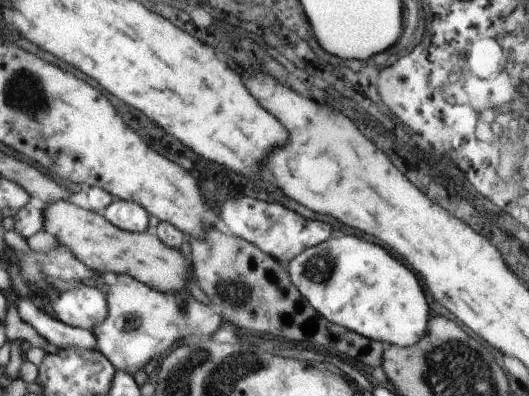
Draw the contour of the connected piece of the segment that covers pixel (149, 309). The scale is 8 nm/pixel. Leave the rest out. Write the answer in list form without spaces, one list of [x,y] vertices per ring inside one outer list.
[[[119,274],[116,283],[105,285],[104,290],[110,312],[107,320],[92,331],[98,350],[107,355],[118,372],[136,374],[156,356],[170,352],[182,338],[210,336],[220,326],[220,316],[214,309],[196,300],[188,290],[178,294],[159,291],[125,274]]]

